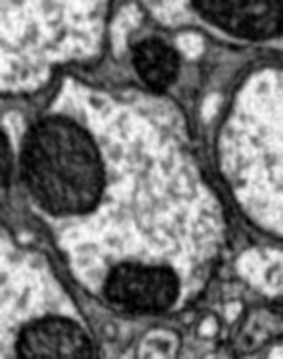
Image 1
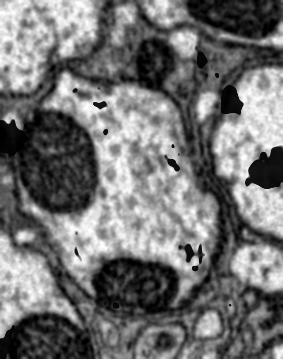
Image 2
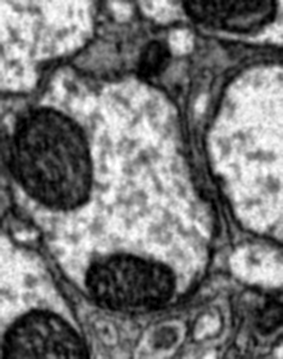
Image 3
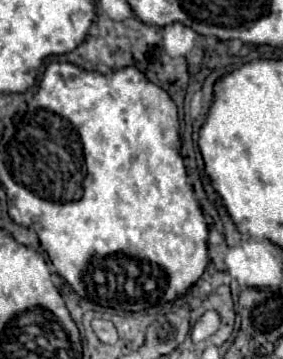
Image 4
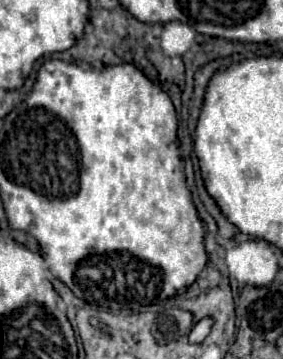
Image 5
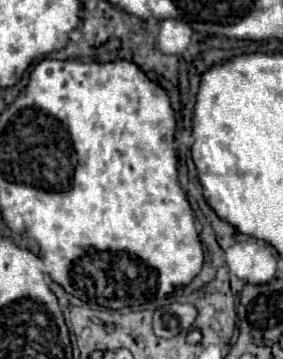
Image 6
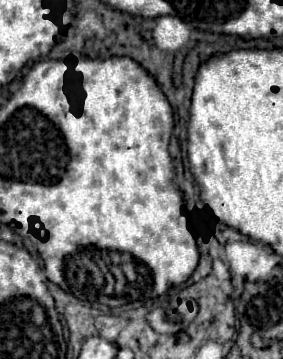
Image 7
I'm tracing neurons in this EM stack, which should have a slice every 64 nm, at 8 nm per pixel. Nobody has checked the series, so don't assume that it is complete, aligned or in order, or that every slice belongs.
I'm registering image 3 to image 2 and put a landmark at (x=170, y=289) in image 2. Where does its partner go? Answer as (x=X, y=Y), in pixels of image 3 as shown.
(x=170, y=289)

